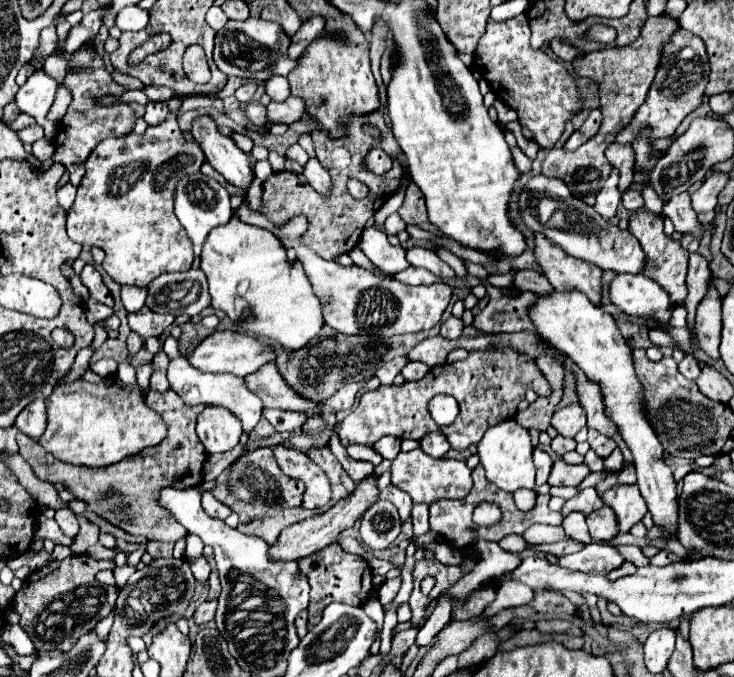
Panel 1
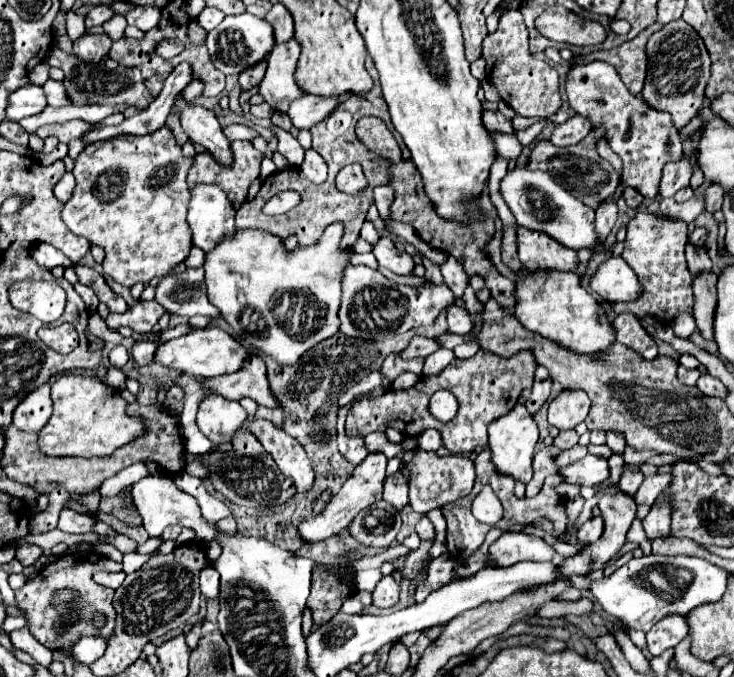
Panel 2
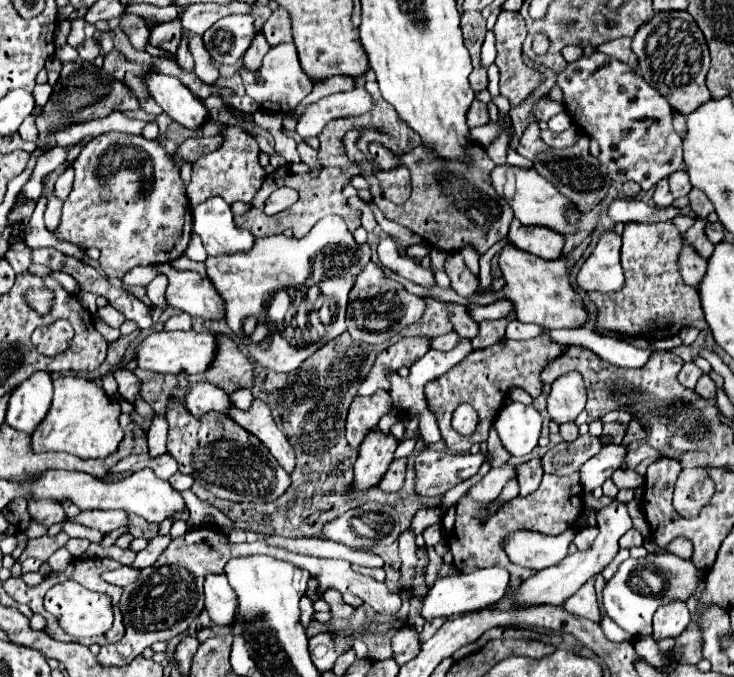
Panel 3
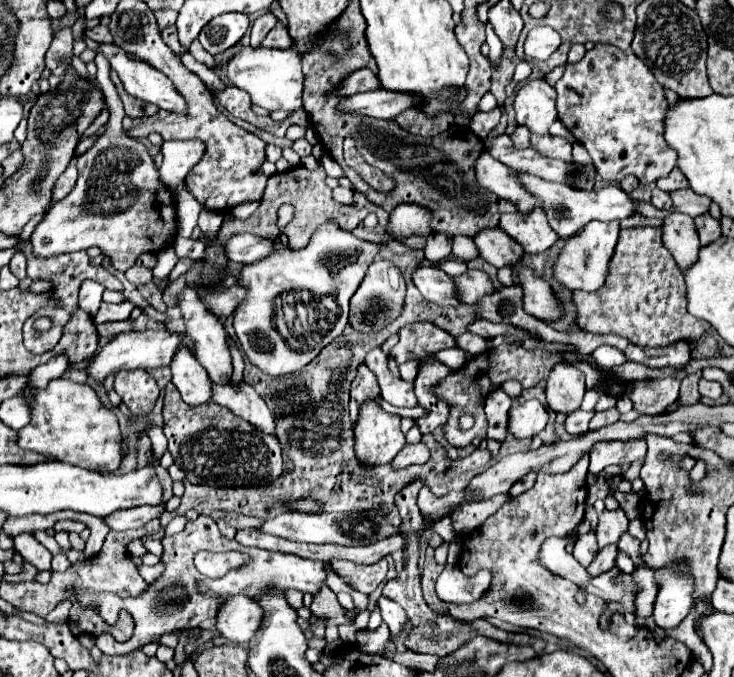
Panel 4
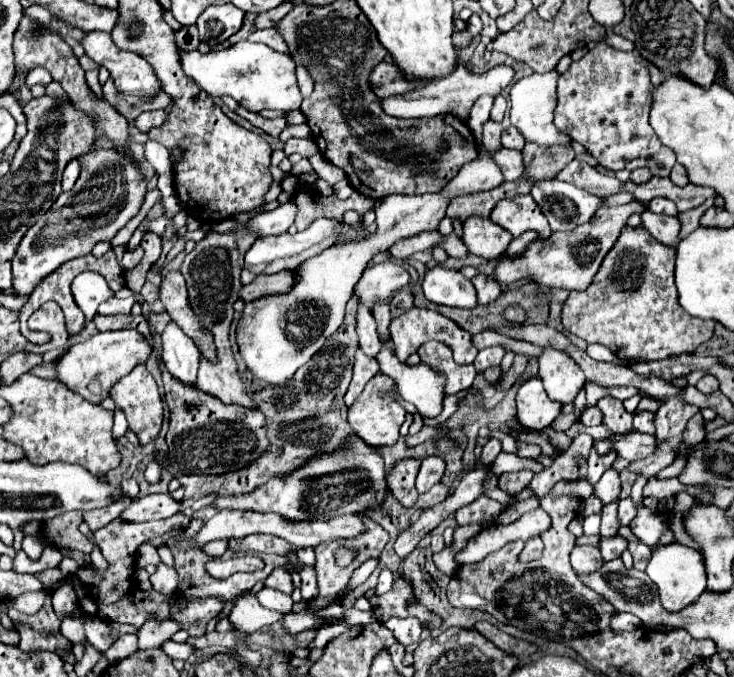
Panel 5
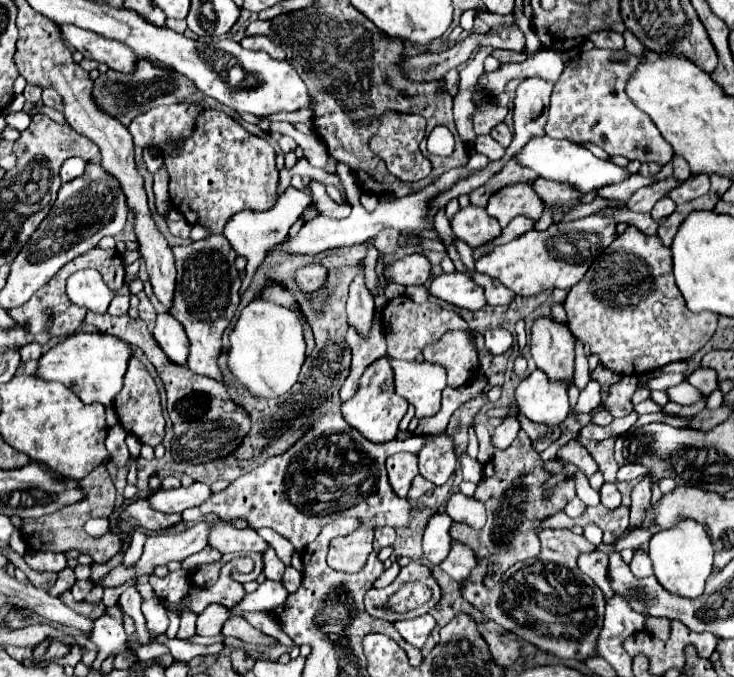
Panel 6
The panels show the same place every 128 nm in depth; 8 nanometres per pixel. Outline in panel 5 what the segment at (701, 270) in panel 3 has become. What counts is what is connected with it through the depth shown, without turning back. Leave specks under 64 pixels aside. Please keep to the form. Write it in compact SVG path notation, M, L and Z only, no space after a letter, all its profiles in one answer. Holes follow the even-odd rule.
M646 210L642 214L642 226L662 244L670 248L678 248L680 244L680 222L676 216L666 216L666 214L654 214Z

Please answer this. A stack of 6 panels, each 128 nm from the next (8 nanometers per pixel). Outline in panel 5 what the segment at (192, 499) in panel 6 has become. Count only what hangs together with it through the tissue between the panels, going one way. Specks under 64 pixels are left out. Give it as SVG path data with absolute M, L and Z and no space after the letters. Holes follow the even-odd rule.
M150 494L140 500L132 500L120 514L124 522L148 522L170 518L180 510L182 502L176 502L170 494Z

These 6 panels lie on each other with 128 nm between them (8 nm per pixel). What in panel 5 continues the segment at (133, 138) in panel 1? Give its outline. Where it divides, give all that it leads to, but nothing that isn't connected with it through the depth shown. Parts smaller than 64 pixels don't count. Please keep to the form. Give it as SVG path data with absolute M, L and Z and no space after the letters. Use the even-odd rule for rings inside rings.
M92 150L80 156L78 160L82 172L74 188L58 196L58 200L50 210L52 216L46 216L32 228L28 228L24 240L20 242L12 258L14 288L18 290L18 296L30 296L34 286L44 276L48 276L48 272L54 272L60 264L90 254L98 242L110 242L118 234L118 230L122 230L142 208L148 186L146 186L146 176L134 156L116 150ZM70 202L80 202L80 204L94 202L94 214L92 212L88 214L84 210L80 212L78 218L70 218L70 214L66 218L66 204Z

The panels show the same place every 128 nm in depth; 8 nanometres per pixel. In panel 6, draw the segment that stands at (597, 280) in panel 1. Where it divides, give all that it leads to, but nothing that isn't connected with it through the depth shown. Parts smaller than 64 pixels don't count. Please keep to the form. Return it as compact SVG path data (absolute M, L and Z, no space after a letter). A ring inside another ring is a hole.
M514 184L512 188L502 188L490 196L486 212L500 222L502 228L516 216L526 216L538 220L544 212L542 200L536 196L534 188L528 184Z

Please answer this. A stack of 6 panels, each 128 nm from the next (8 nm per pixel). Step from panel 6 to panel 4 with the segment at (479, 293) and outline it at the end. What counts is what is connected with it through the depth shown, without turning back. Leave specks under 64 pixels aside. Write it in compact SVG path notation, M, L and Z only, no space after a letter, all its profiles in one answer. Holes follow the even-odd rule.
M418 266L412 272L412 280L426 300L442 306L460 306L460 300L454 290L454 280L440 268Z

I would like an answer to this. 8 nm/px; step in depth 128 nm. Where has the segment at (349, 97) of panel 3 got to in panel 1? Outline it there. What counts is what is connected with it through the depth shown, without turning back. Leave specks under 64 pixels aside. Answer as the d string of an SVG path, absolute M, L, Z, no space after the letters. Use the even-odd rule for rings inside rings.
M290 96L284 102L270 102L266 106L266 122L264 128L270 128L272 124L292 124L294 120L300 120L304 116L304 100L298 100Z

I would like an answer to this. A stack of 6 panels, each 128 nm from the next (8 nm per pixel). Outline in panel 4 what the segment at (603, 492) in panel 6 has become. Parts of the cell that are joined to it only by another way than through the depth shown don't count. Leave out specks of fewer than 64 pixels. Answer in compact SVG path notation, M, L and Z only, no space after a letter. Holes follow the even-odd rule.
M604 510L596 526L598 548L616 544L618 538L628 530L628 516L622 510Z

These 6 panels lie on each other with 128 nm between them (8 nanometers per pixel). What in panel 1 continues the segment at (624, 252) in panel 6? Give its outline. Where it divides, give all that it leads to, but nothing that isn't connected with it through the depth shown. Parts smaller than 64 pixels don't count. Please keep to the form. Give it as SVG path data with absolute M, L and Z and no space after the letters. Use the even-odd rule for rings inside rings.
M638 210L630 216L630 226L628 230L640 240L640 246L646 250L648 260L652 262L652 268L648 268L648 272L644 272L646 276L654 278L664 290L668 290L668 294L672 296L672 300L676 304L682 304L684 296L686 296L686 266L688 266L688 252L680 246L678 240L672 240L670 236L664 234L664 224L662 224L662 216L656 216L648 210Z

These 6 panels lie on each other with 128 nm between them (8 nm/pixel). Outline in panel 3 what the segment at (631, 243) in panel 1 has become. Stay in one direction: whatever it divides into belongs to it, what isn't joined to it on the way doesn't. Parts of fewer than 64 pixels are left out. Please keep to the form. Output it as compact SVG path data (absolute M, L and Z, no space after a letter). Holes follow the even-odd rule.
M496 166L492 172L492 186L496 192L510 204L514 218L524 226L544 226L562 236L576 234L580 228L580 210L574 208L574 202L562 196L546 178L542 178L534 168L516 168L516 166ZM566 210L572 210L572 216L566 216Z

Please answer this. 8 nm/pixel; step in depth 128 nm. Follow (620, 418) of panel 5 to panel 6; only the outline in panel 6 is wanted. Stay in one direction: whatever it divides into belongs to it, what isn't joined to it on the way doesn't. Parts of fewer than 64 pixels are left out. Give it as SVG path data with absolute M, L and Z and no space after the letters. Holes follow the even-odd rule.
M624 376L618 384L608 388L608 396L604 400L604 408L614 416L628 416L632 412L632 402L630 396L634 394L638 386L638 378L636 376Z

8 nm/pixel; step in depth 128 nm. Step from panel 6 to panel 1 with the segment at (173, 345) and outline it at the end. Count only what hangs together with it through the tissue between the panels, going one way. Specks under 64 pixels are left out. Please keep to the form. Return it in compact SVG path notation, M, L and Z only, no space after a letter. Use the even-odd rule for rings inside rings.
M206 406L204 412L198 416L196 434L204 444L206 452L216 454L232 450L242 436L242 428L240 420L236 420L226 408Z

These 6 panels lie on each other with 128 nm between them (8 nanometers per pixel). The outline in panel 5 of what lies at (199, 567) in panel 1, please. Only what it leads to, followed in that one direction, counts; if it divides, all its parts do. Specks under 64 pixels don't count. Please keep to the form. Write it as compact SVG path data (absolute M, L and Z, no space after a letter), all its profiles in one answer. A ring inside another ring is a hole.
M262 583L256 584L250 594L238 598L232 606L232 612L228 616L232 630L238 634L238 642L236 642L236 650L244 650L246 648L246 636L250 636L252 632L258 632L266 626L272 626L276 622L280 622L284 618L282 612L274 612L264 608L256 599L256 593L263 588Z

